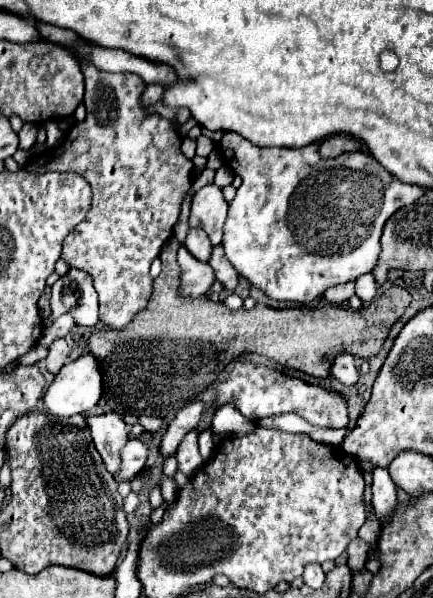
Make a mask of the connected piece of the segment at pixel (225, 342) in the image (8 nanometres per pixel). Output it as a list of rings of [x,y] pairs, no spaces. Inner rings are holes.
[[[171,238],[165,244],[161,254],[163,270],[153,282],[153,294],[151,294],[151,300],[147,302],[147,308],[143,308],[143,312],[137,312],[125,328],[95,332],[87,340],[87,350],[99,360],[99,368],[103,372],[103,398],[107,406],[113,412],[119,412],[121,416],[149,414],[159,418],[173,418],[181,408],[191,404],[207,386],[211,386],[227,364],[231,364],[233,360],[245,354],[259,354],[259,356],[273,358],[275,362],[291,370],[299,370],[317,378],[327,378],[331,368],[333,378],[341,380],[345,386],[351,386],[359,378],[353,356],[359,356],[359,358],[375,356],[381,350],[383,340],[389,334],[389,328],[395,324],[397,318],[401,318],[401,314],[411,302],[411,294],[405,288],[391,286],[381,296],[377,296],[369,306],[361,310],[339,308],[339,306],[327,306],[327,308],[315,308],[315,310],[309,310],[309,308],[273,310],[265,306],[255,306],[251,310],[243,310],[243,308],[229,310],[223,302],[213,302],[207,296],[199,296],[199,298],[179,296],[179,264],[177,264],[179,246],[181,244],[175,238]]]

